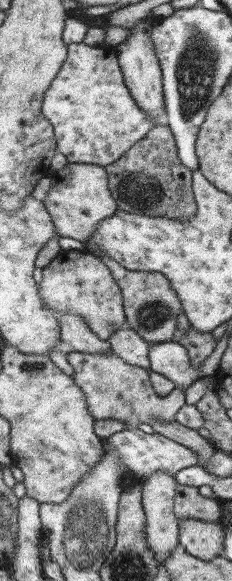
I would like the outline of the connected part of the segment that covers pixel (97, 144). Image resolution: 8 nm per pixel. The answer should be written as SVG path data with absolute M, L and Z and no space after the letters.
M83 42L66 44L66 57L55 74L55 77L50 81L49 87L44 91L42 95L42 102L40 105L41 113L43 117L47 119L49 125L52 127L54 138L56 139L56 151L59 151L61 155L66 157L66 161L69 163L77 164L95 164L101 167L109 165L114 161L117 161L135 142L144 138L144 135L152 128L152 121L150 117L141 111L141 108L133 101L130 96L129 90L125 87L122 80L122 73L116 59L116 53L114 49L109 46L89 47L84 45Z

